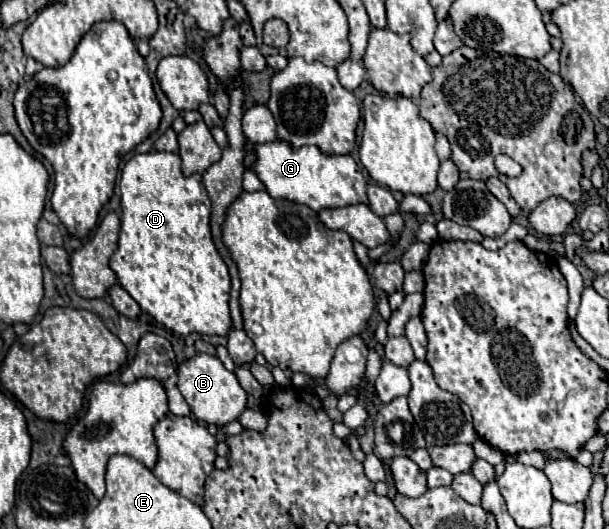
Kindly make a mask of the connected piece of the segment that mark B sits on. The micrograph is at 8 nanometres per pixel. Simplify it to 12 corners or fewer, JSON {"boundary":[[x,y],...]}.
{"boundary":[[216,356],[180,364],[178,390],[192,414],[236,420],[246,392]]}

